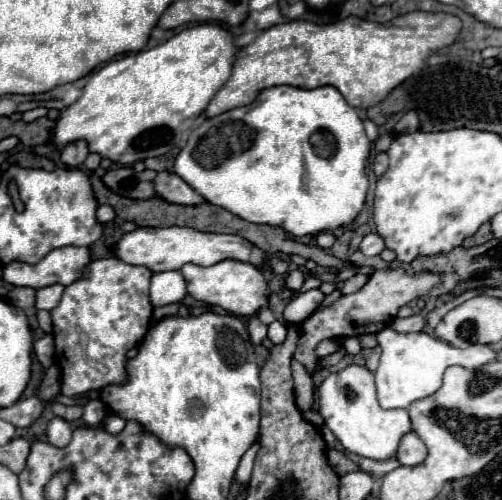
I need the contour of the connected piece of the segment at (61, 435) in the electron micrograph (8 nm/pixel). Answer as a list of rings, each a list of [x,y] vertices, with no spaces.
[[[53,417],[49,423],[47,423],[47,439],[51,445],[55,447],[65,447],[69,441],[71,441],[71,427],[65,419],[61,417]]]

